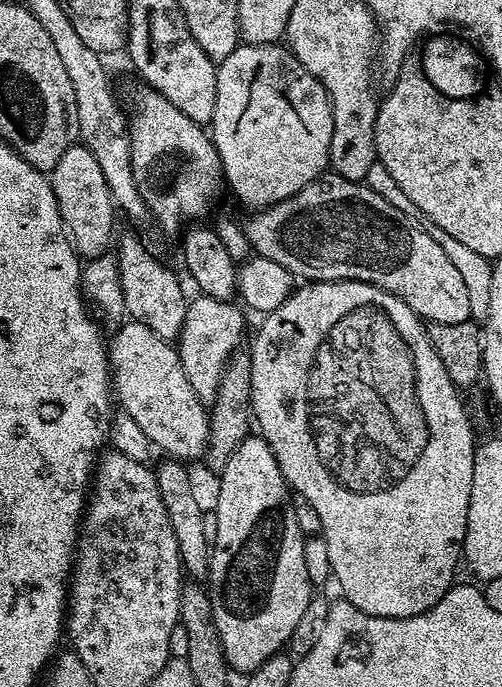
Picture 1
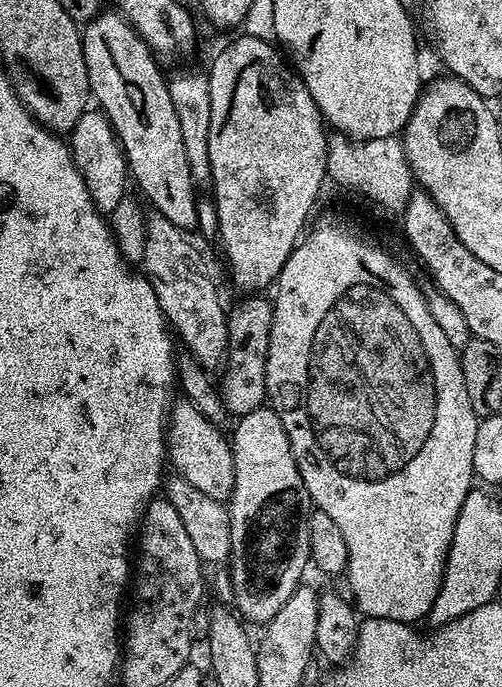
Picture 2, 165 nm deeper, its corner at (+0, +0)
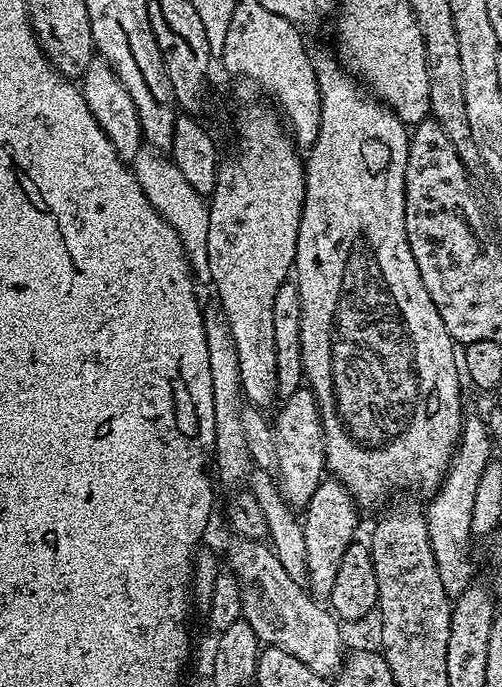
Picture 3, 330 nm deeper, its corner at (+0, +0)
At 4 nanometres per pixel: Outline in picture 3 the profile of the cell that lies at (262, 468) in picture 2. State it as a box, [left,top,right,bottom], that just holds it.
[271,386,325,506]

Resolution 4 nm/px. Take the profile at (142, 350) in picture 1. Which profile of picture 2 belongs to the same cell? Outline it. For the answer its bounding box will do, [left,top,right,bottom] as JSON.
[166,402,234,501]

